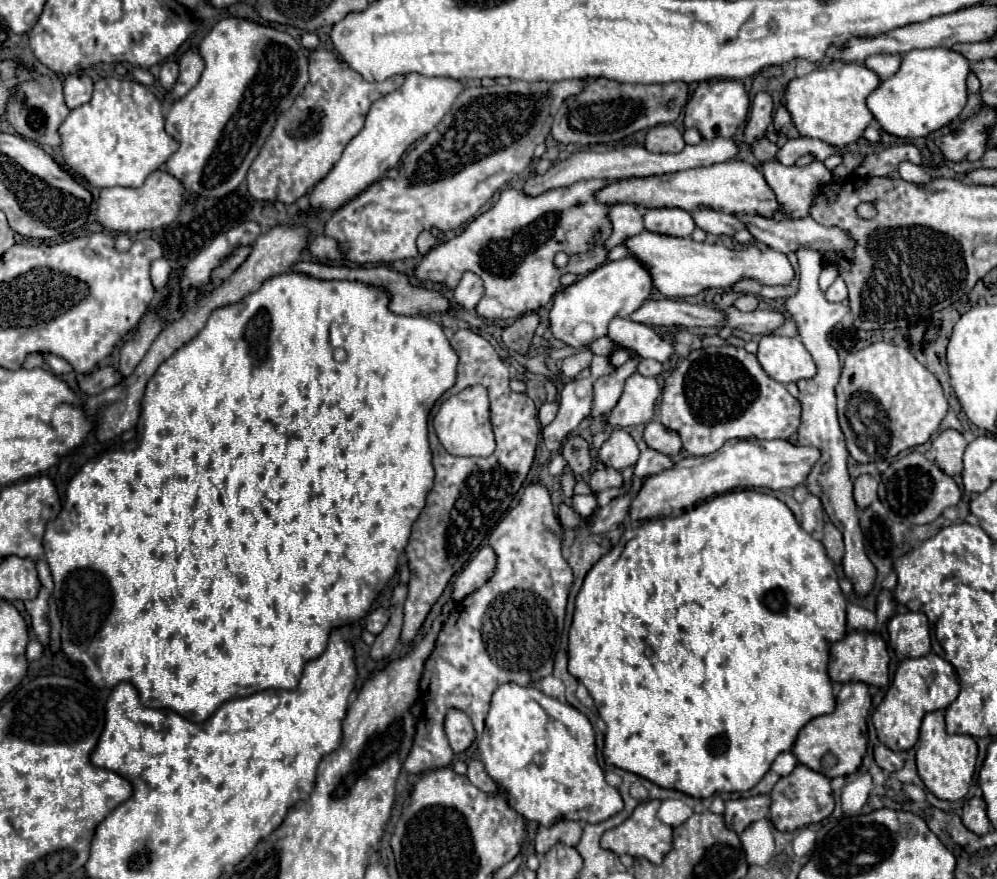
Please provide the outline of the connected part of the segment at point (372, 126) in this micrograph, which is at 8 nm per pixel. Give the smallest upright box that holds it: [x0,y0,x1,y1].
[311,74,463,210]

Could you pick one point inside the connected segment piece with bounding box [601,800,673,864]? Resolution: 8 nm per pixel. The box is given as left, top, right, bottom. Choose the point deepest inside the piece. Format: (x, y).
(641, 835)

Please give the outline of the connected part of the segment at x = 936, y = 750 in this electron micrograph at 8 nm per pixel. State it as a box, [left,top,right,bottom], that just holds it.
[917,710,977,802]

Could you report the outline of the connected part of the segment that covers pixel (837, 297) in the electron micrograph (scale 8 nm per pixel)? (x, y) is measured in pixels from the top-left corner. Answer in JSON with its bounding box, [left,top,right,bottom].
[825,276,847,302]

